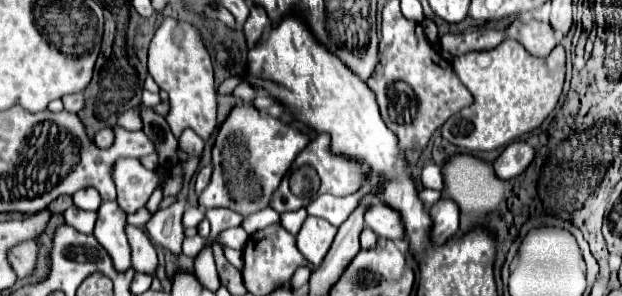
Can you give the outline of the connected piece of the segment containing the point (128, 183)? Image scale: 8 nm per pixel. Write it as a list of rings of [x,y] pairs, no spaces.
[[[120,158],[114,164],[112,178],[118,192],[116,202],[126,214],[134,214],[136,210],[144,208],[146,200],[160,182],[160,176],[146,170],[136,158]]]

